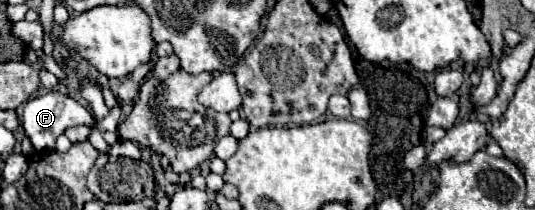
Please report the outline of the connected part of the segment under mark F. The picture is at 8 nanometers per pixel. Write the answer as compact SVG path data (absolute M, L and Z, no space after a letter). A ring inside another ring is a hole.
M50 90L46 92L44 96L36 96L36 98L30 98L24 106L24 114L22 114L22 126L24 126L24 132L26 136L30 138L32 146L42 152L42 150L54 150L54 142L56 138L70 126L96 126L96 120L92 116L92 112L88 112L80 102L76 102L72 96L68 94L62 94L62 92L56 92L56 90Z

